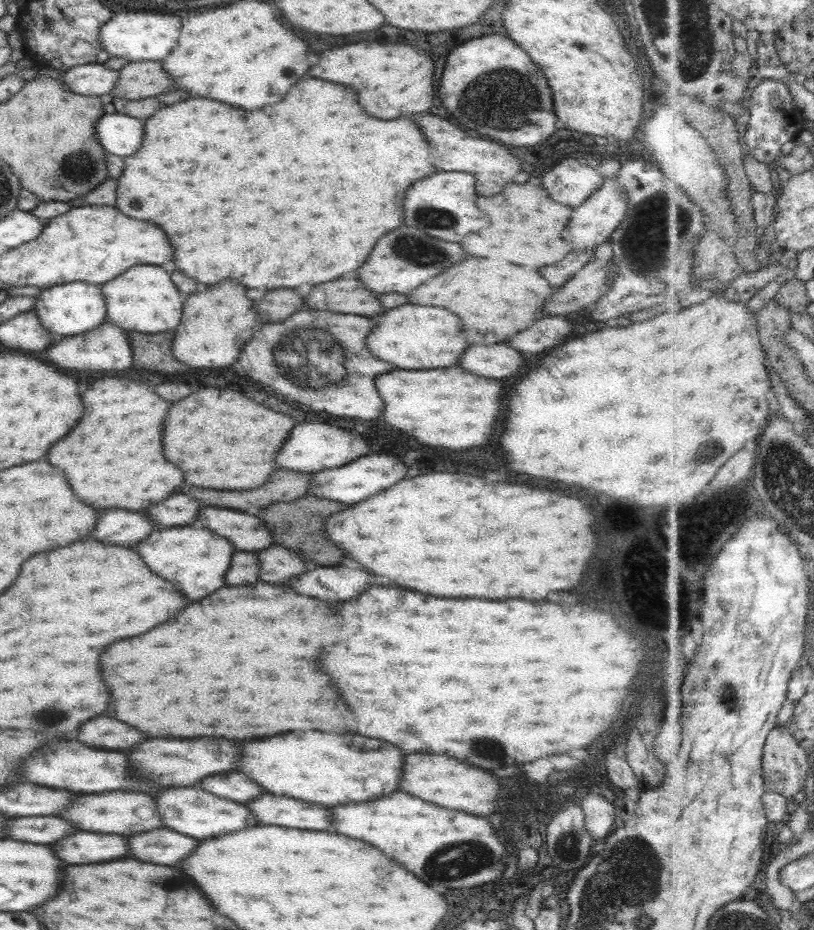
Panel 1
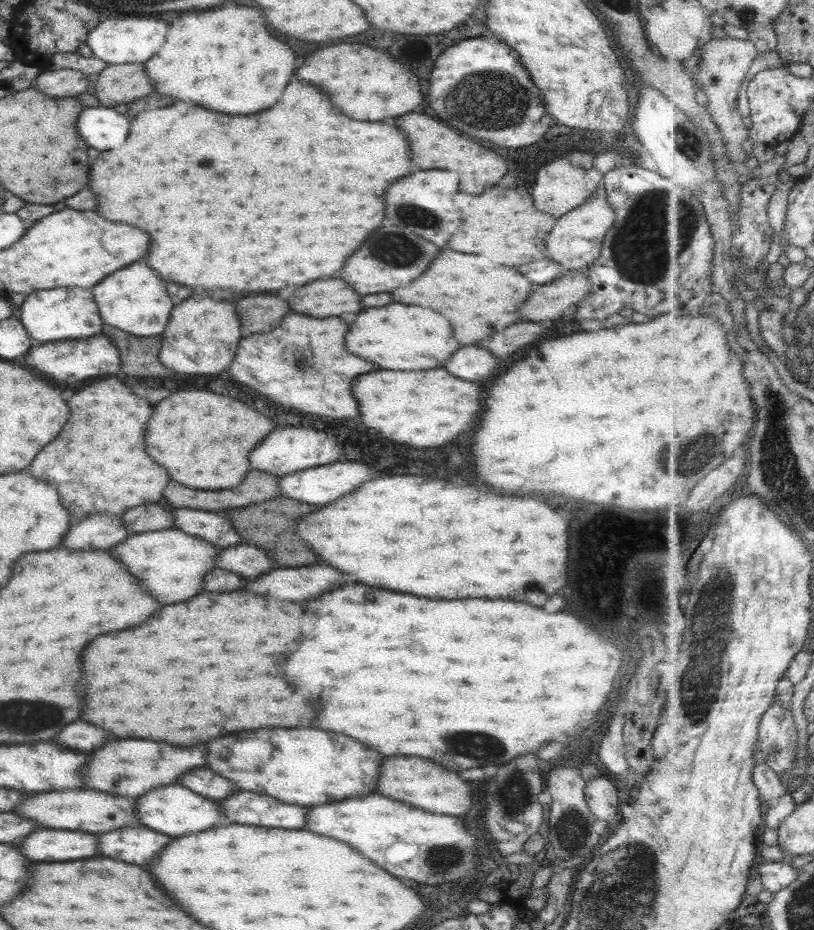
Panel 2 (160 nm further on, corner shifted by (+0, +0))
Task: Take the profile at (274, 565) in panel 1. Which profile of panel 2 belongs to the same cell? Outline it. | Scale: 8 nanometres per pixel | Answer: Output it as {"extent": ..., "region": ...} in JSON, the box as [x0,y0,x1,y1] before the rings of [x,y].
{"extent":[212,542,275,580],"region":[[[241,542],[238,545],[219,549],[212,566],[228,570],[244,580],[249,580],[275,568],[274,557],[273,554],[267,556],[266,552],[259,547]]]}

